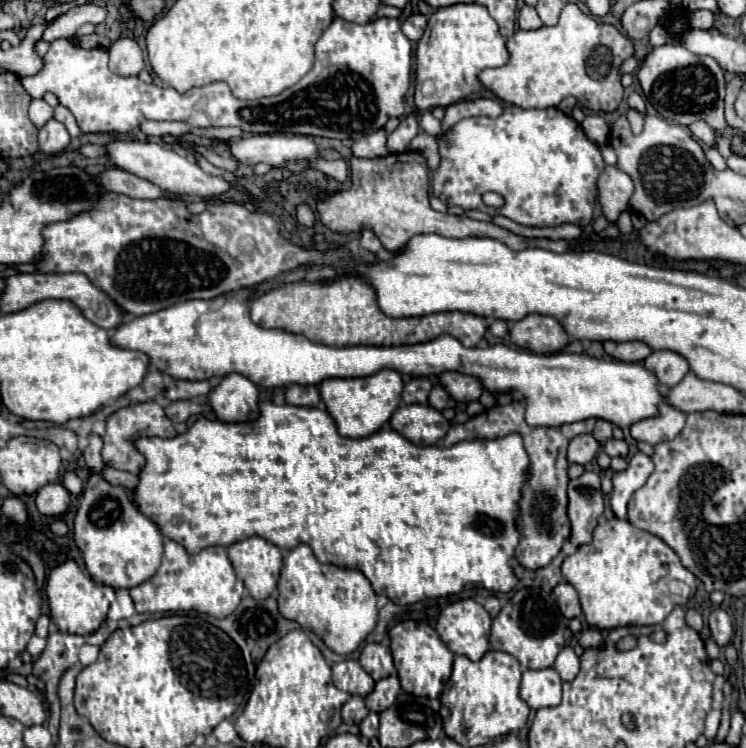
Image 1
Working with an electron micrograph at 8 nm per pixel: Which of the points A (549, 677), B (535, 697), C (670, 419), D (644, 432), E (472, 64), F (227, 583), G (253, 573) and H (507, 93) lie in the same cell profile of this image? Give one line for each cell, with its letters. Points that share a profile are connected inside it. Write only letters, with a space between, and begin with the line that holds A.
A B
C D
E
F
G
H

